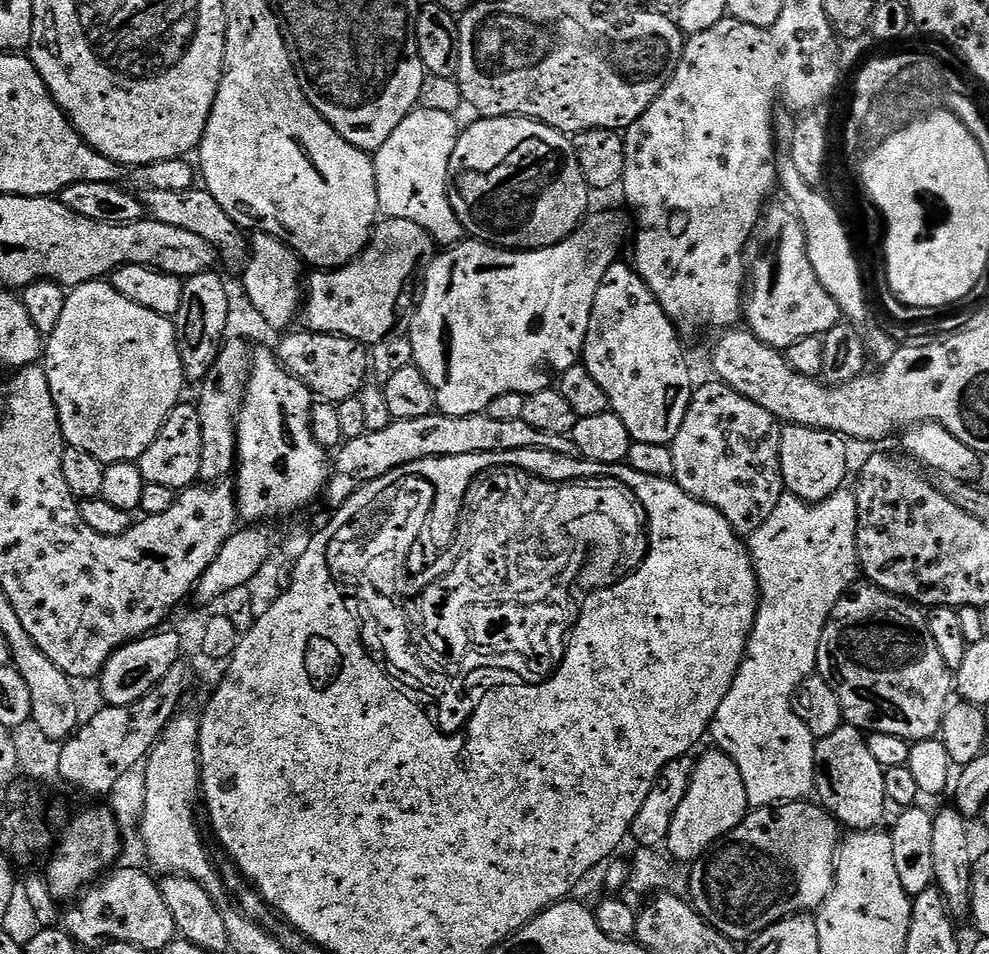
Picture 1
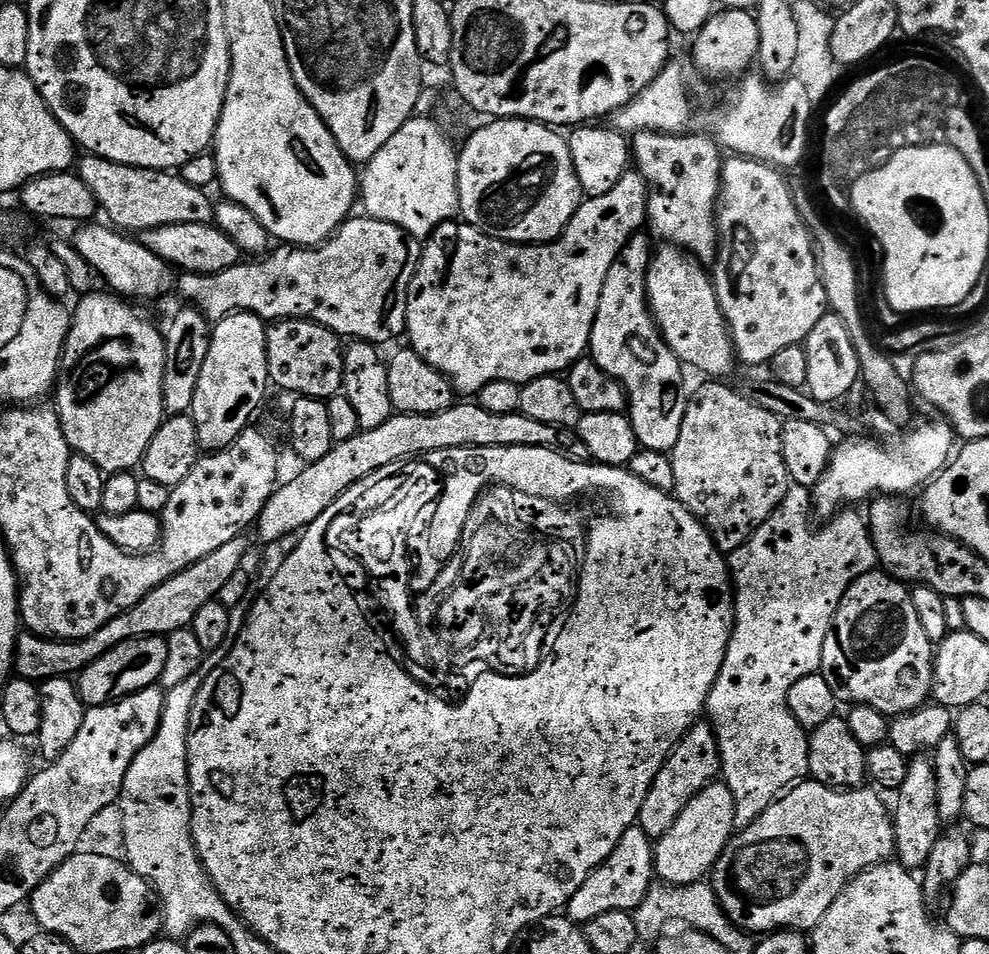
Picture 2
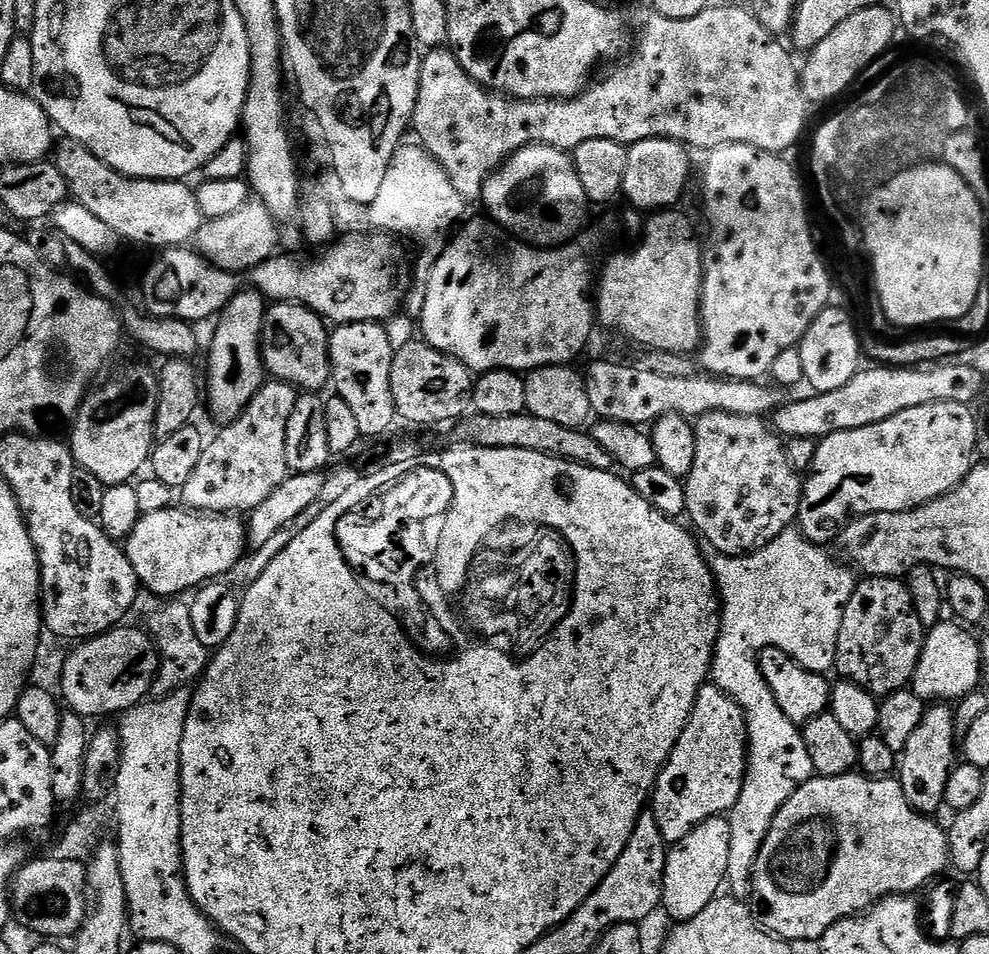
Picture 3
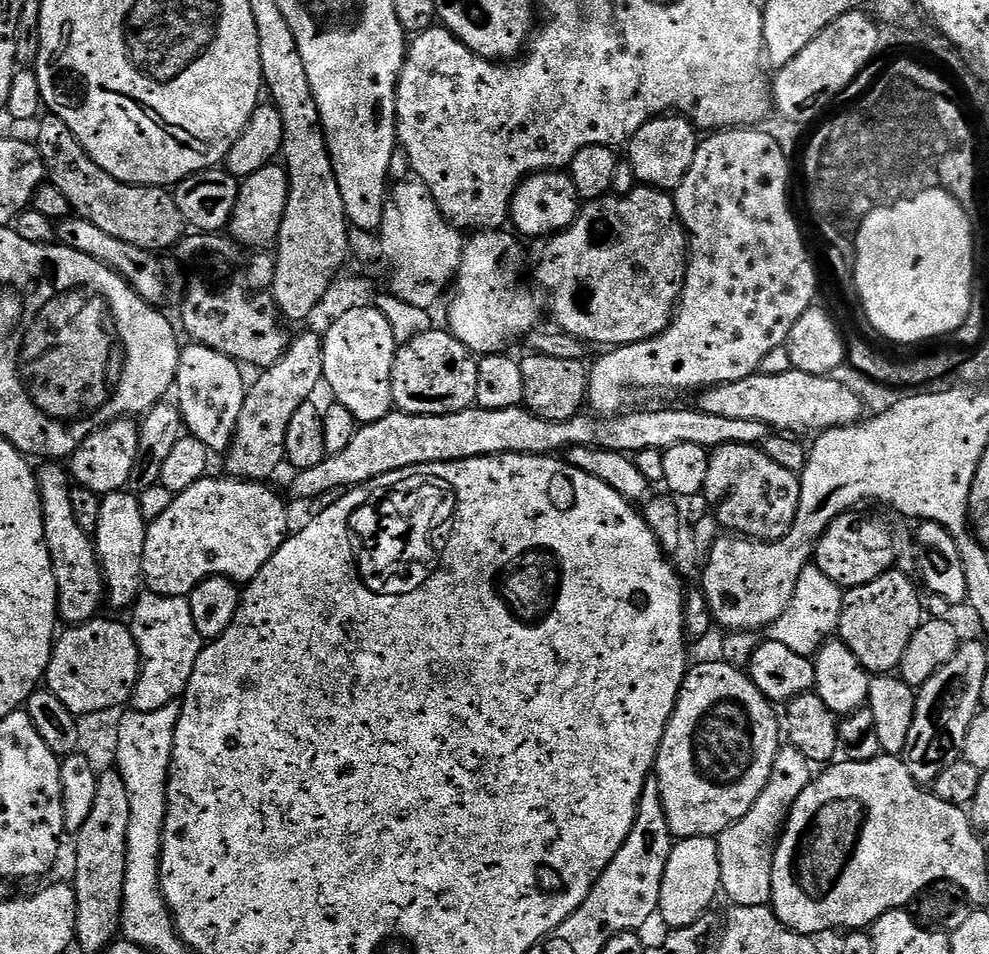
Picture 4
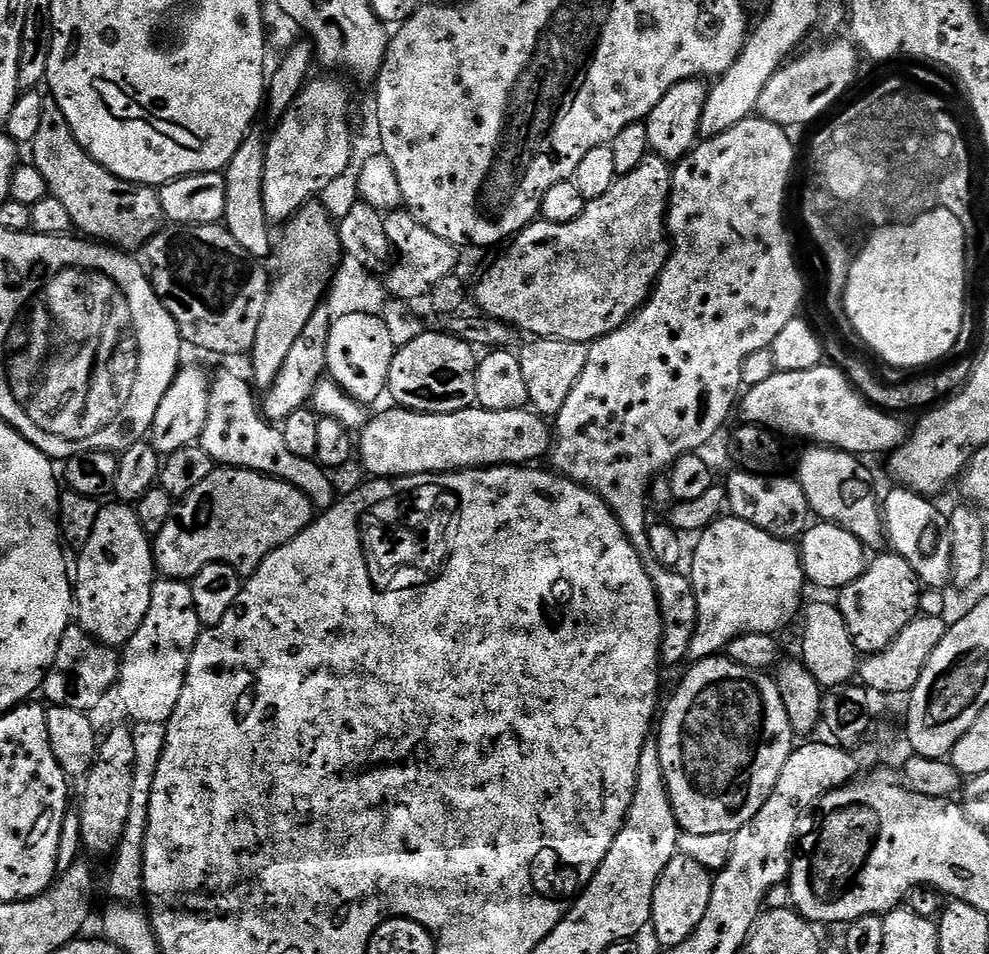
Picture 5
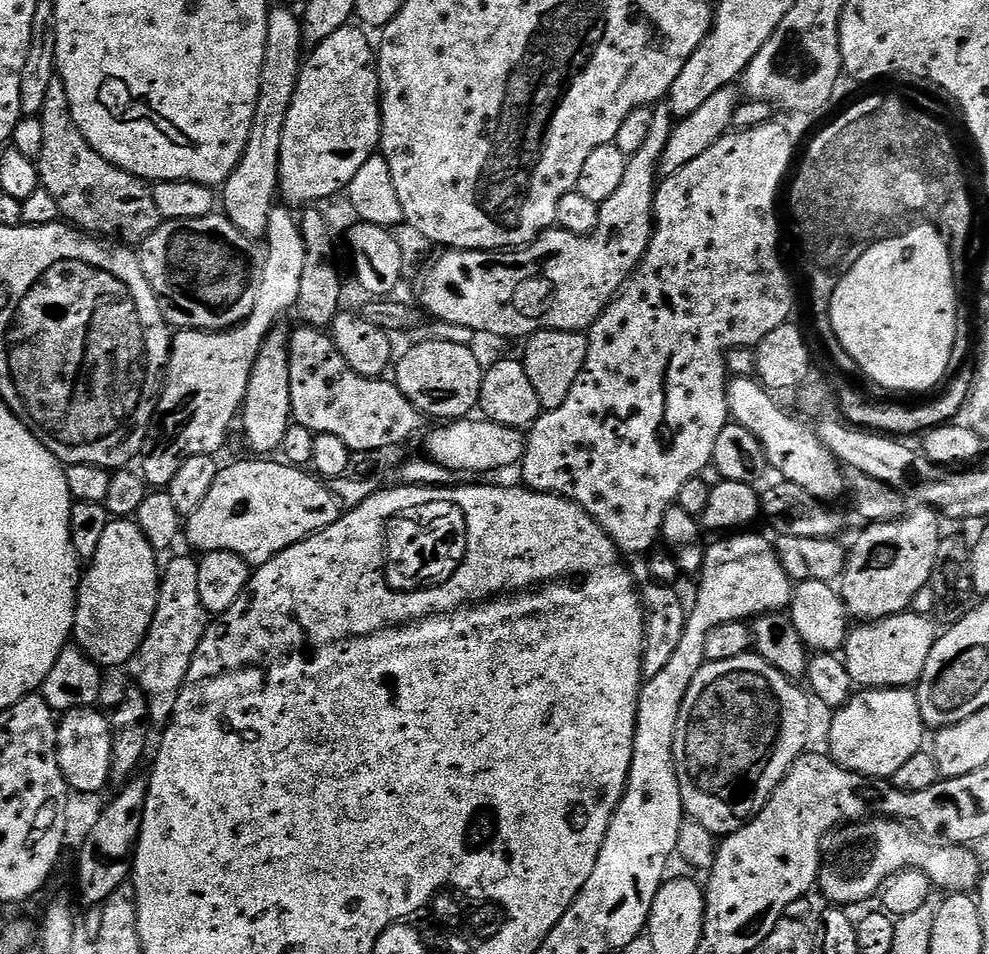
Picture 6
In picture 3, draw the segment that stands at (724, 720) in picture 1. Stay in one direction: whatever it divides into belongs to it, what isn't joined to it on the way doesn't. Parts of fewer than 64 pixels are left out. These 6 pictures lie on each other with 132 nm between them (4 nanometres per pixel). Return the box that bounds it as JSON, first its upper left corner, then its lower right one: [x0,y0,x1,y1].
[707,527,858,898]

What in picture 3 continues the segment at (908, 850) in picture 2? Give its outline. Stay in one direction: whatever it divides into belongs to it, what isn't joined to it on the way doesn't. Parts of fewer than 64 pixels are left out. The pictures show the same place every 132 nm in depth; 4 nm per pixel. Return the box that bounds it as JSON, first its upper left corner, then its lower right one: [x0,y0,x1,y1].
[898,702,958,814]

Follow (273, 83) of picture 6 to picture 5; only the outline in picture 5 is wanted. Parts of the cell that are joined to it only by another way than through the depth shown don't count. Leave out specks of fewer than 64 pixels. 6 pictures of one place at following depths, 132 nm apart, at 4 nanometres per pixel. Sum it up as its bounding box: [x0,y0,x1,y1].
[222,130,274,262]

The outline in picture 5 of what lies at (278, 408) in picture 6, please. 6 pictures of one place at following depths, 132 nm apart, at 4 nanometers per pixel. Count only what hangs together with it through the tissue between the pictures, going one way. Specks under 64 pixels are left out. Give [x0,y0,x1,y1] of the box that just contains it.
[250,202,345,390]

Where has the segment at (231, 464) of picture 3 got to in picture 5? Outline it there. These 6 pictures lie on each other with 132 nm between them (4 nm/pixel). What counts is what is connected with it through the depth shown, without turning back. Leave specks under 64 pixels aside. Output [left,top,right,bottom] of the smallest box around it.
[262,307,333,422]

